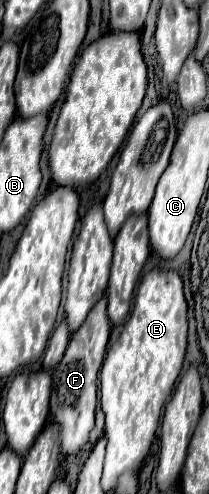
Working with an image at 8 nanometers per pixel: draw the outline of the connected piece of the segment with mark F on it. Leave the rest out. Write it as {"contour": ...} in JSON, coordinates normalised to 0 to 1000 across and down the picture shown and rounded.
{"contour":[[[488,599],[459,611],[459,619],[421,632],[402,656],[344,676],[306,725],[258,749],[258,794],[239,810],[239,834],[258,854],[287,858],[287,891],[306,919],[364,919],[421,895],[421,879],[450,866],[459,757],[493,737],[517,680],[526,680],[526,652],[507,640],[507,599]]]}

